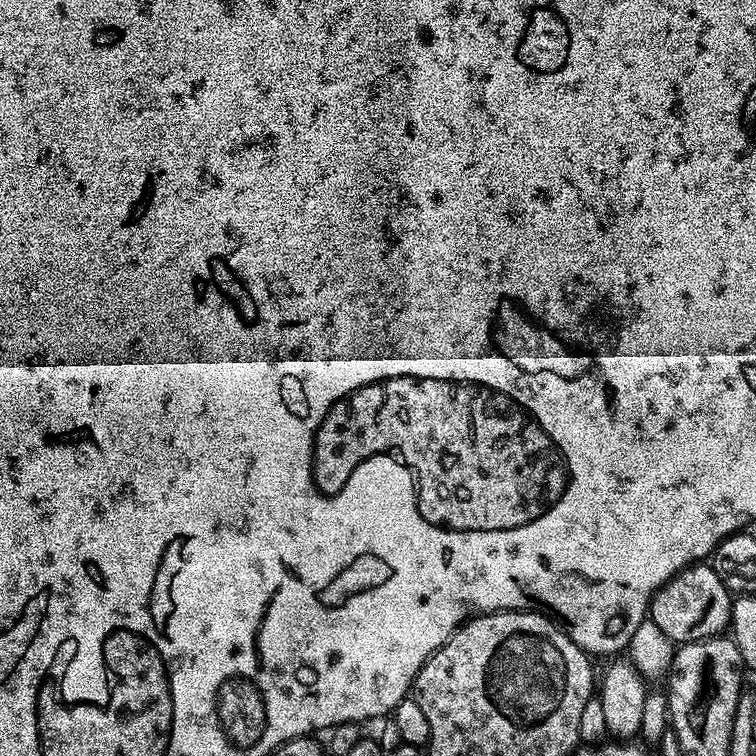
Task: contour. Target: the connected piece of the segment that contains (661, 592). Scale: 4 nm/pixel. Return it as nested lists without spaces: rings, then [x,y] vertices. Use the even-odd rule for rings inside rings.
[[[701,562],[684,568],[656,591],[648,605],[648,616],[669,640],[677,645],[689,644],[691,640],[721,635],[731,625],[733,599],[711,563]]]

